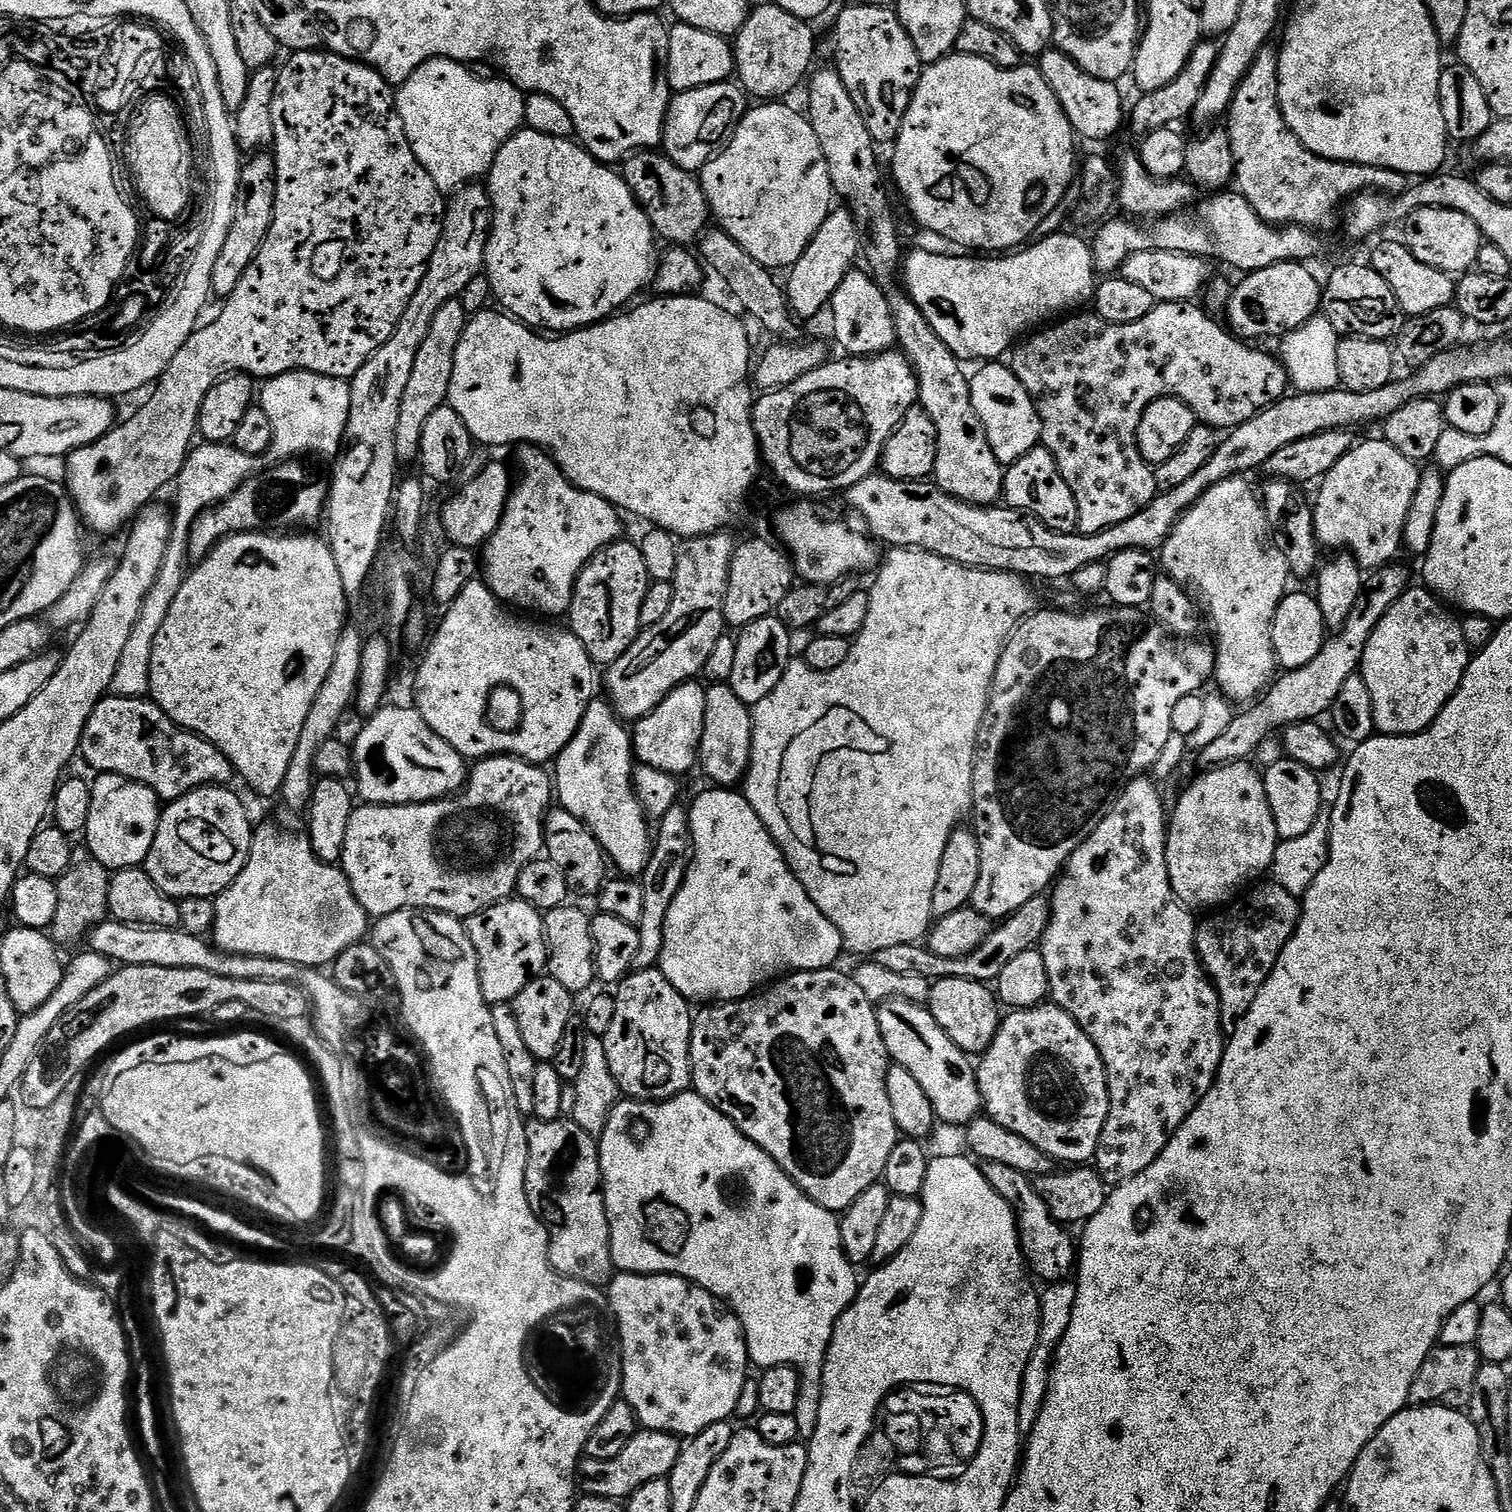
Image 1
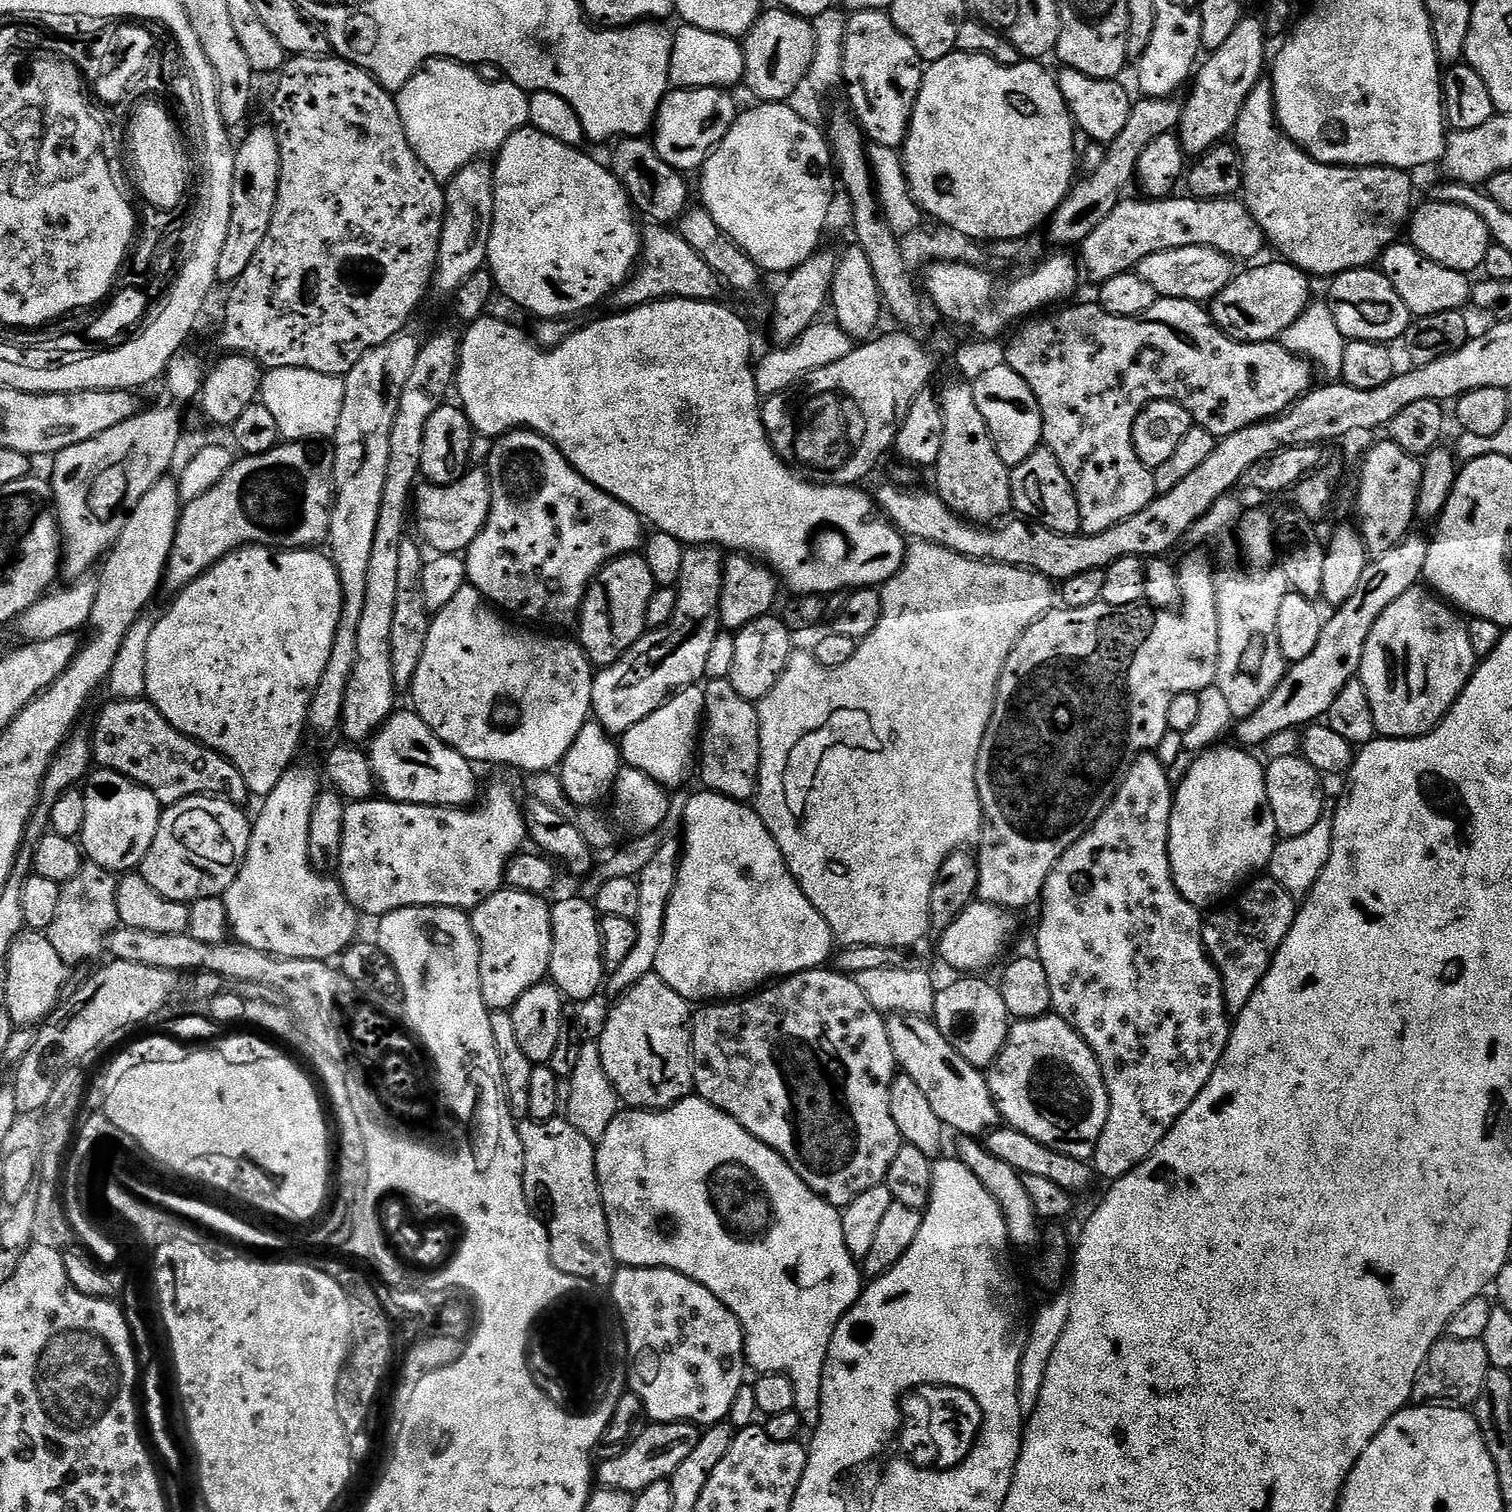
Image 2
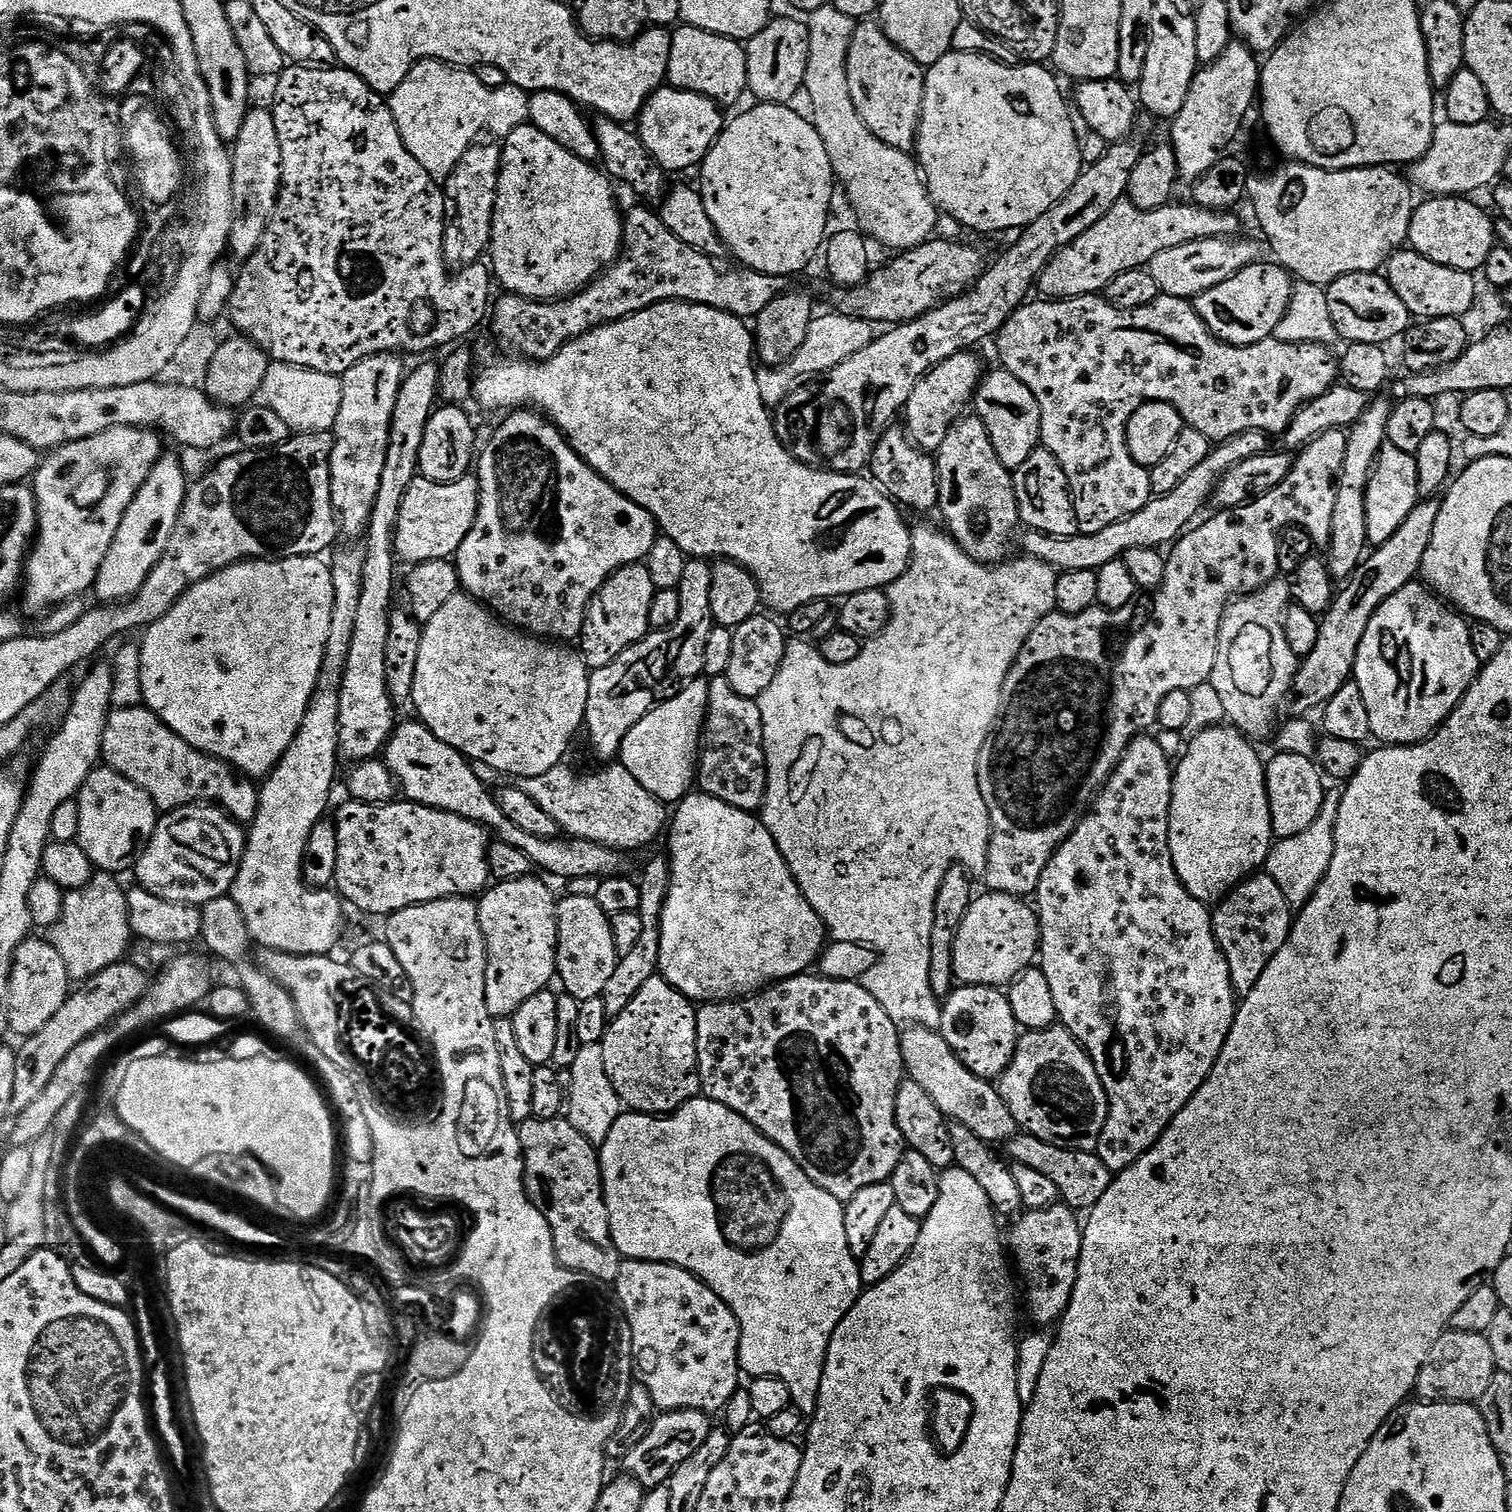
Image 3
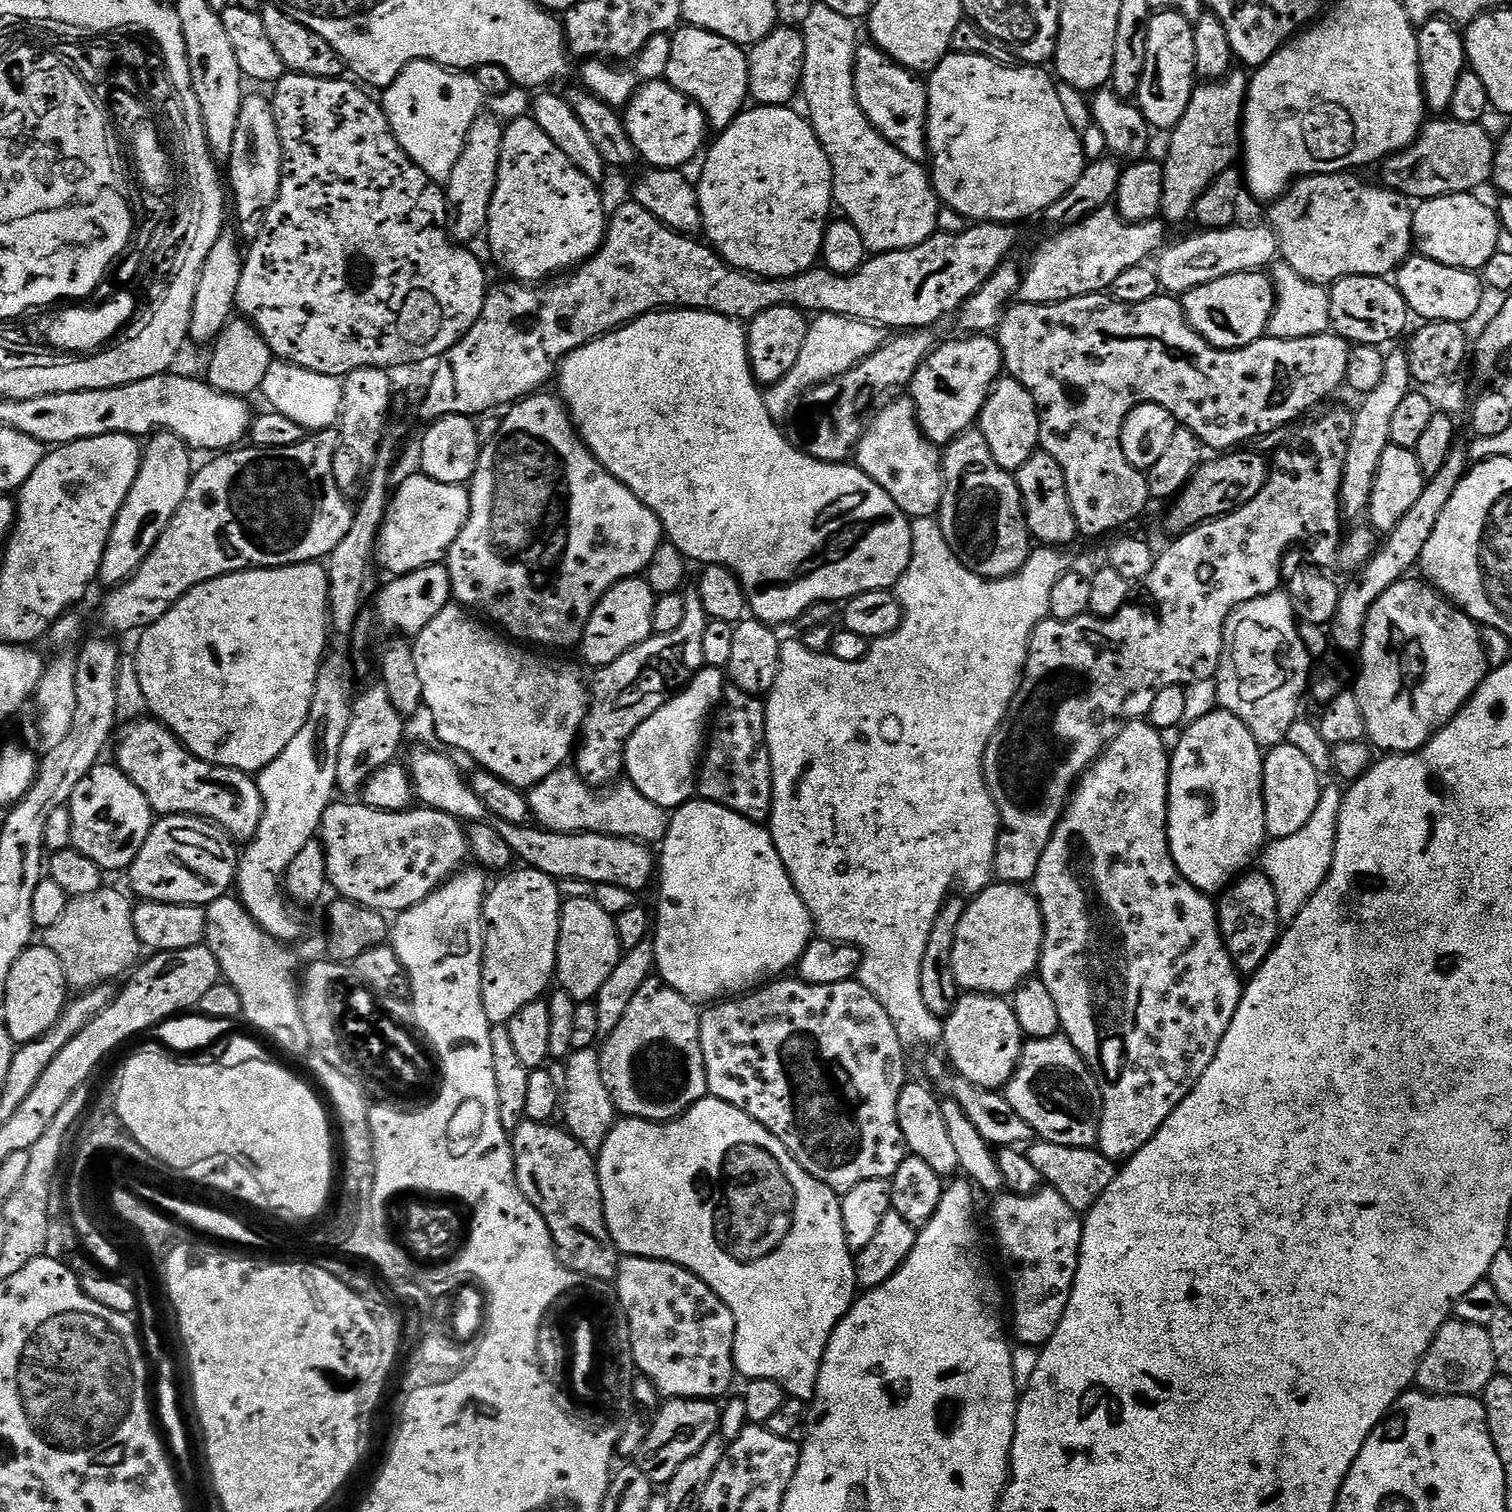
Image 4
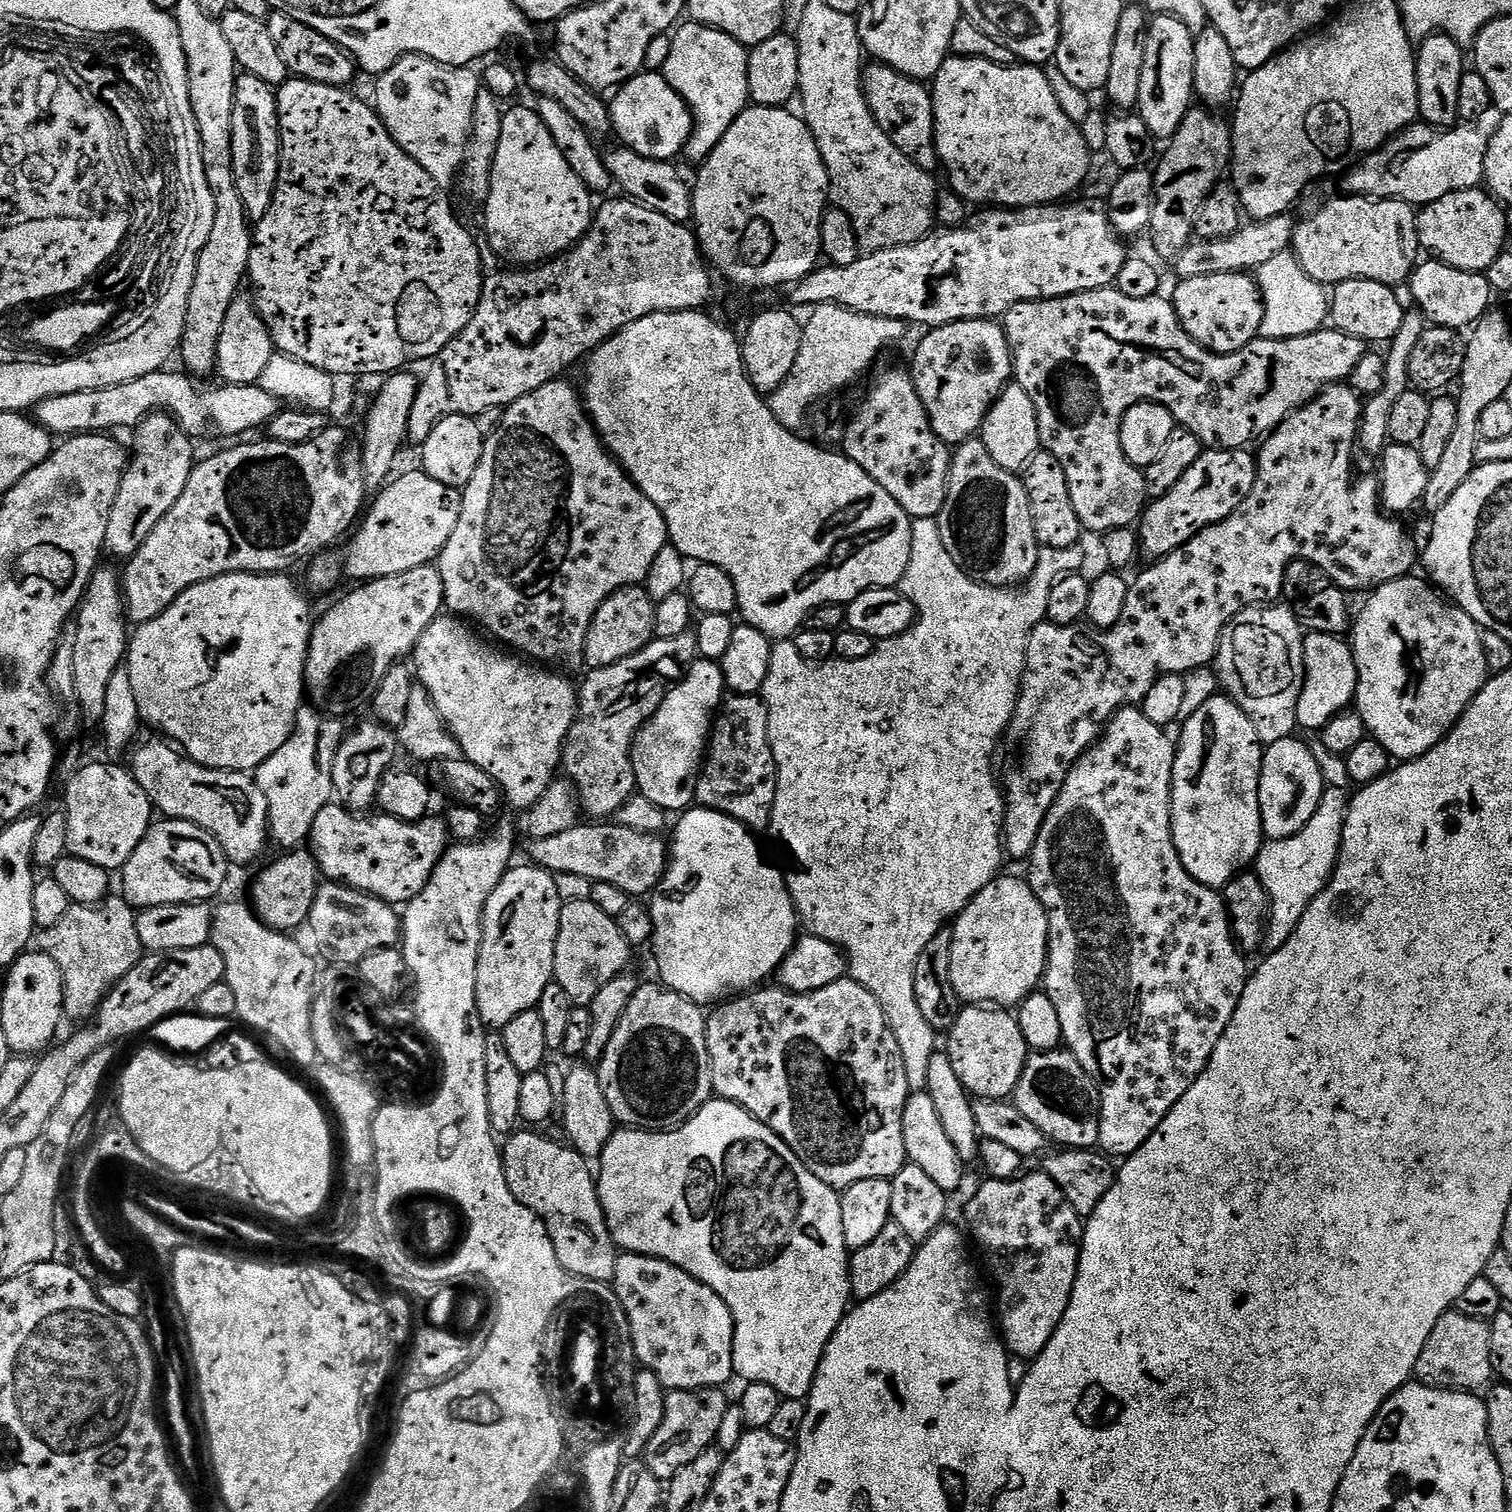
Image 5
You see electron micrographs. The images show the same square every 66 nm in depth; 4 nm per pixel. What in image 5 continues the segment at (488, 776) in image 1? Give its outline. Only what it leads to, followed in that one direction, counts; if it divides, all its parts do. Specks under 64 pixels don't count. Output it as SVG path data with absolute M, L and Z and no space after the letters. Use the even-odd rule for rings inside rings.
M329 802L319 812L318 818L314 818L314 826L306 841L307 851L312 853L325 881L345 884L393 906L407 906L418 894L422 894L430 882L430 874L450 847L447 823L443 819L432 820L433 818L402 822L393 816L372 815L350 812L339 802Z

